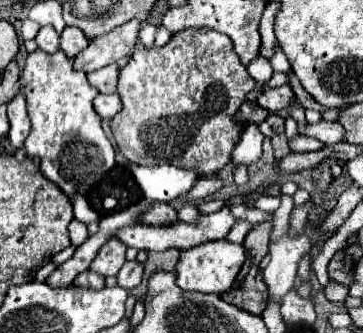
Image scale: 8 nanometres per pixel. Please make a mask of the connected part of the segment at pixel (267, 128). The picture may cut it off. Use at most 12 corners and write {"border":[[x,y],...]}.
{"border":[[276,114],[259,128],[265,136],[284,133],[285,120]]}

